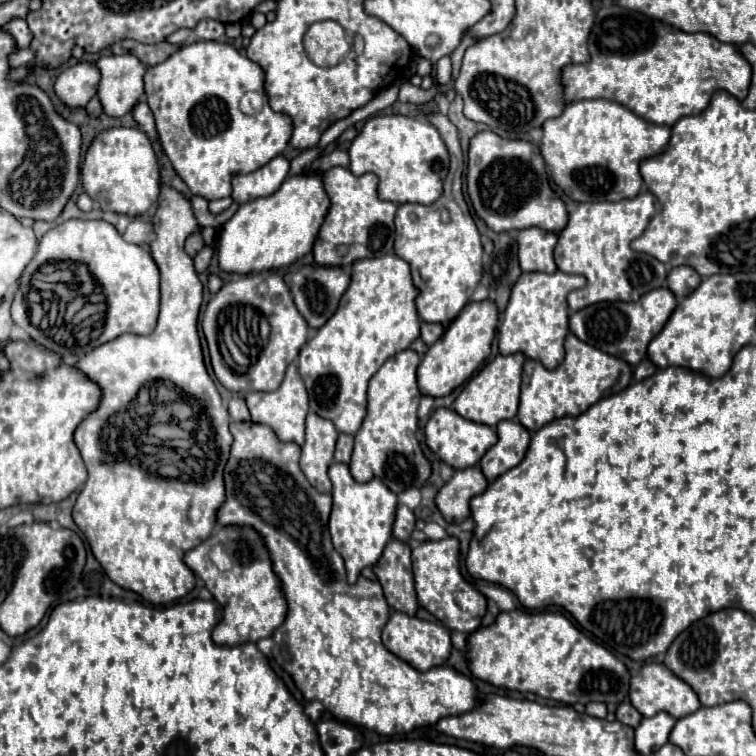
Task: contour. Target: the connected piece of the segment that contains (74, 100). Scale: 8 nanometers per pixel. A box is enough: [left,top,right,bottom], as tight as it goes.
[54,62,100,110]

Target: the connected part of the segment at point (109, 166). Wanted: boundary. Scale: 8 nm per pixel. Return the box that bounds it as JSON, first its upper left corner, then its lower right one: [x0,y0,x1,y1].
[80,128,158,216]

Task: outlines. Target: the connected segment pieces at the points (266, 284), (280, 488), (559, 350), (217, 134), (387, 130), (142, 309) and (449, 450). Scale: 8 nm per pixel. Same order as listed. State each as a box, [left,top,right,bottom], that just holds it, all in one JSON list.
[[202,272,308,394],[216,422,480,736],[498,270,586,370],[144,40,292,200],[348,116,448,204],[10,220,158,356],[424,408,496,470]]

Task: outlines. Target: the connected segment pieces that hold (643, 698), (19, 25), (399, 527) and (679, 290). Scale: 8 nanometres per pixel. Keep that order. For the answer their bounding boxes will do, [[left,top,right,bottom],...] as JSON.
[[628,662,700,718],[2,18,32,48],[392,504,416,542],[668,266,700,300]]

